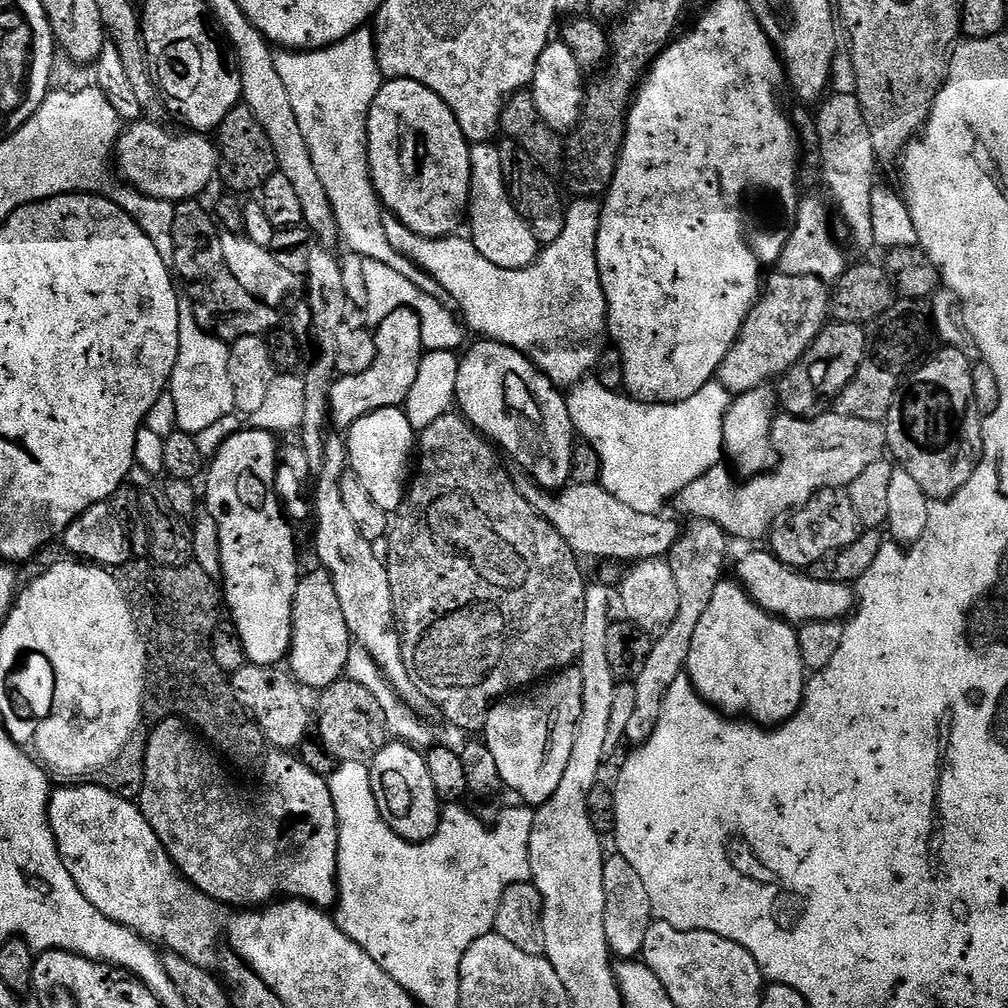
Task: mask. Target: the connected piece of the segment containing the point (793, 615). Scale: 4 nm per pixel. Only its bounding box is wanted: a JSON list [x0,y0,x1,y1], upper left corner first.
[736,550,856,626]

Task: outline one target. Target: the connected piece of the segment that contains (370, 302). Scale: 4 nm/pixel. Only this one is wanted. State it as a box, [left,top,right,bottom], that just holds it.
[362,259,465,353]

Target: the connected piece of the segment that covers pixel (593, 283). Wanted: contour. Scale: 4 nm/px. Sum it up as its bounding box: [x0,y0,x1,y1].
[382,199,610,386]

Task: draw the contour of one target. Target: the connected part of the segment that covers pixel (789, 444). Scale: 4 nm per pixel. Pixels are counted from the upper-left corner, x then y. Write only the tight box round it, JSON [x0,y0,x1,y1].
[674,410,887,542]

